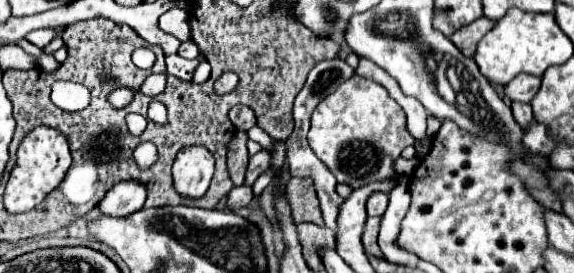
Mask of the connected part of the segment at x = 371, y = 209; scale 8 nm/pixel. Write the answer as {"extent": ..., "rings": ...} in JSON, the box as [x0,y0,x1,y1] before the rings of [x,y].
{"extent":[368,193,388,217],"rings":[[[374,193],[368,199],[368,215],[382,217],[384,211],[386,211],[386,207],[388,207],[388,195],[386,193]]]}

